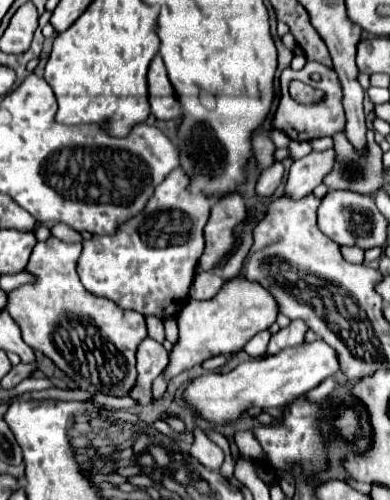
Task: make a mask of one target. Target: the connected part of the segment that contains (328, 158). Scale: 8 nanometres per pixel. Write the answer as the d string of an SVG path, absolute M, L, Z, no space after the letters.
M323 150L323 152L311 152L305 158L299 158L293 162L285 186L285 194L293 198L301 198L311 194L323 178L333 170L337 152L335 150Z

